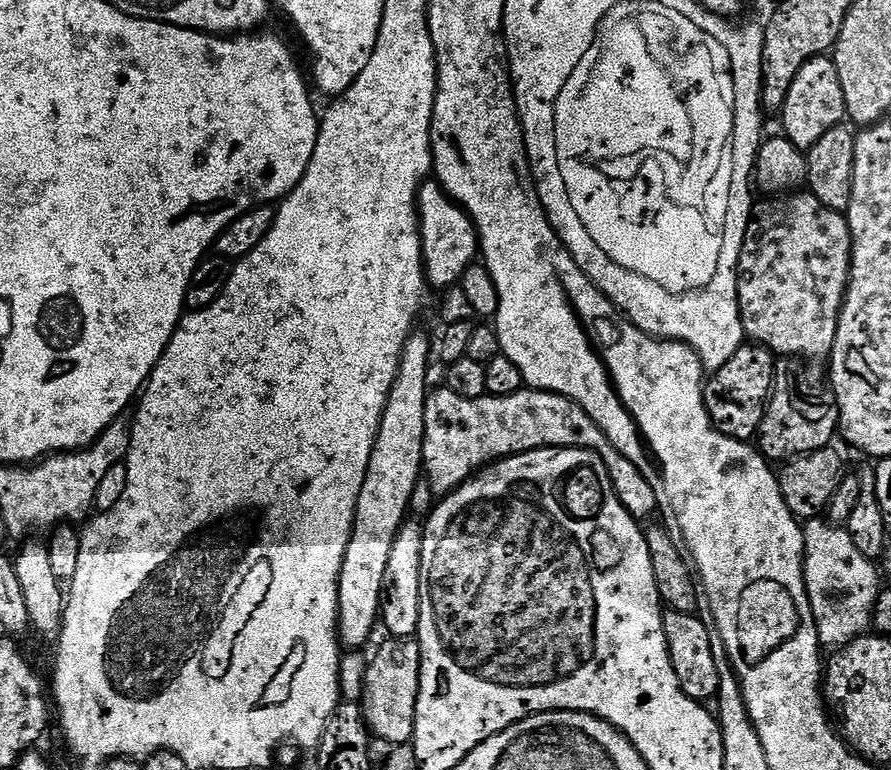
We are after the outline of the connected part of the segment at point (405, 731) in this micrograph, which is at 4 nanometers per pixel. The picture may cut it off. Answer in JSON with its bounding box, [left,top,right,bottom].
[362,638,420,745]

